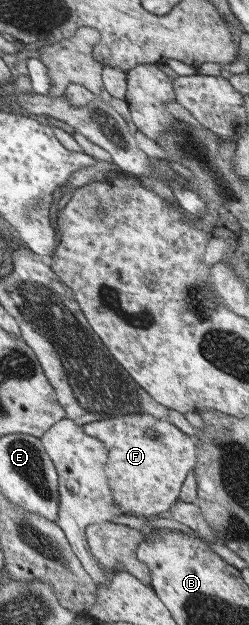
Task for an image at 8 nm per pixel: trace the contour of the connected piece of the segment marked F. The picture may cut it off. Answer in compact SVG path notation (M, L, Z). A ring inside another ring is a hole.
M146 413L103 417L99 421L83 425L83 427L89 435L104 441L110 449L110 461L107 462L106 471L115 501L123 508L125 514L140 518L153 515L153 513L163 513L169 509L169 505L179 495L179 487L181 487L183 479L187 477L187 471L195 465L195 449L186 434L175 428L169 421Z

